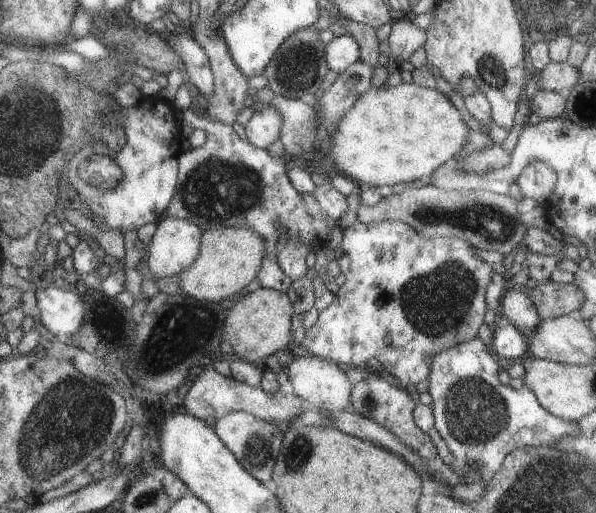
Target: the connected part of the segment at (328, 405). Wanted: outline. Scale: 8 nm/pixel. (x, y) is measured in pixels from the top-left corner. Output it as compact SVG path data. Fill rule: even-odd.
M314 355L298 357L289 365L288 379L293 385L293 392L301 399L313 404L315 409L326 412L342 412L352 408L352 382L336 366L335 362Z

